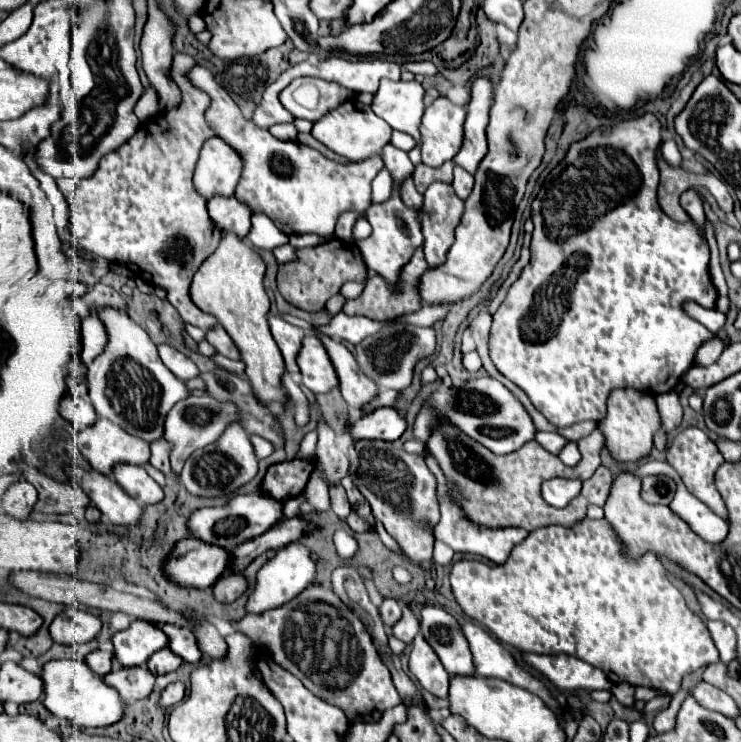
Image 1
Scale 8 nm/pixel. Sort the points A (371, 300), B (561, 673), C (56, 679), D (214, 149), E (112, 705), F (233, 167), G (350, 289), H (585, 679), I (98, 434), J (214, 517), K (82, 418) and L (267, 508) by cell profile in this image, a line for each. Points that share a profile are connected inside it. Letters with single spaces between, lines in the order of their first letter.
A
B H
C E
D F
G
I
J L
K

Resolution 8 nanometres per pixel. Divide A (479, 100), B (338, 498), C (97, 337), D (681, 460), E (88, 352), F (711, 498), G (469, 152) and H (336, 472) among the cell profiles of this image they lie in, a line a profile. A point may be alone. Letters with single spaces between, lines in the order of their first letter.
A G
B
C E
D F
H

